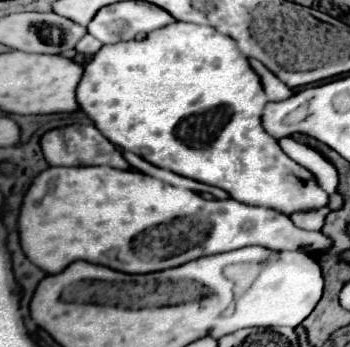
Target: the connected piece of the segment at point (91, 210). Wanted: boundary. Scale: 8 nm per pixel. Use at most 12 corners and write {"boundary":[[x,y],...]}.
{"boundary":[[51,166],[19,244],[151,274],[243,246],[329,240],[271,208],[141,172]]}

